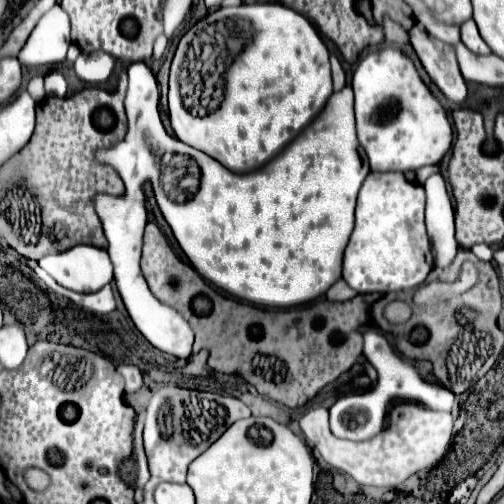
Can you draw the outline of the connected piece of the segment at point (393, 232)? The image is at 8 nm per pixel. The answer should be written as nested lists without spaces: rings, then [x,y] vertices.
[[[369,172],[358,193],[355,228],[345,248],[345,260],[343,260],[343,278],[357,294],[367,292],[389,294],[417,288],[425,282],[427,274],[433,268],[433,254],[431,254],[431,242],[425,232],[423,210],[425,210],[425,192],[421,184],[407,182],[403,172],[381,172],[381,174]]]

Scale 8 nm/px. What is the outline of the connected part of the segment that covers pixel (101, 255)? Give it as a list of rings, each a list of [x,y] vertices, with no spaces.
[[[87,244],[73,246],[59,254],[49,254],[39,260],[39,266],[47,274],[51,274],[57,284],[61,284],[69,290],[75,290],[75,292],[97,292],[99,288],[103,288],[105,284],[109,284],[113,280],[113,266],[111,266],[109,254],[103,248],[87,246]]]

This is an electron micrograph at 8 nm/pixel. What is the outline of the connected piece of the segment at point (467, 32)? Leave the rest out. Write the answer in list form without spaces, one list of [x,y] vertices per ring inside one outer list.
[[[467,20],[467,22],[461,26],[461,40],[463,40],[463,44],[465,44],[471,52],[475,52],[475,54],[491,54],[489,46],[487,46],[487,44],[483,42],[483,38],[479,36],[477,26],[475,26],[473,20]]]

